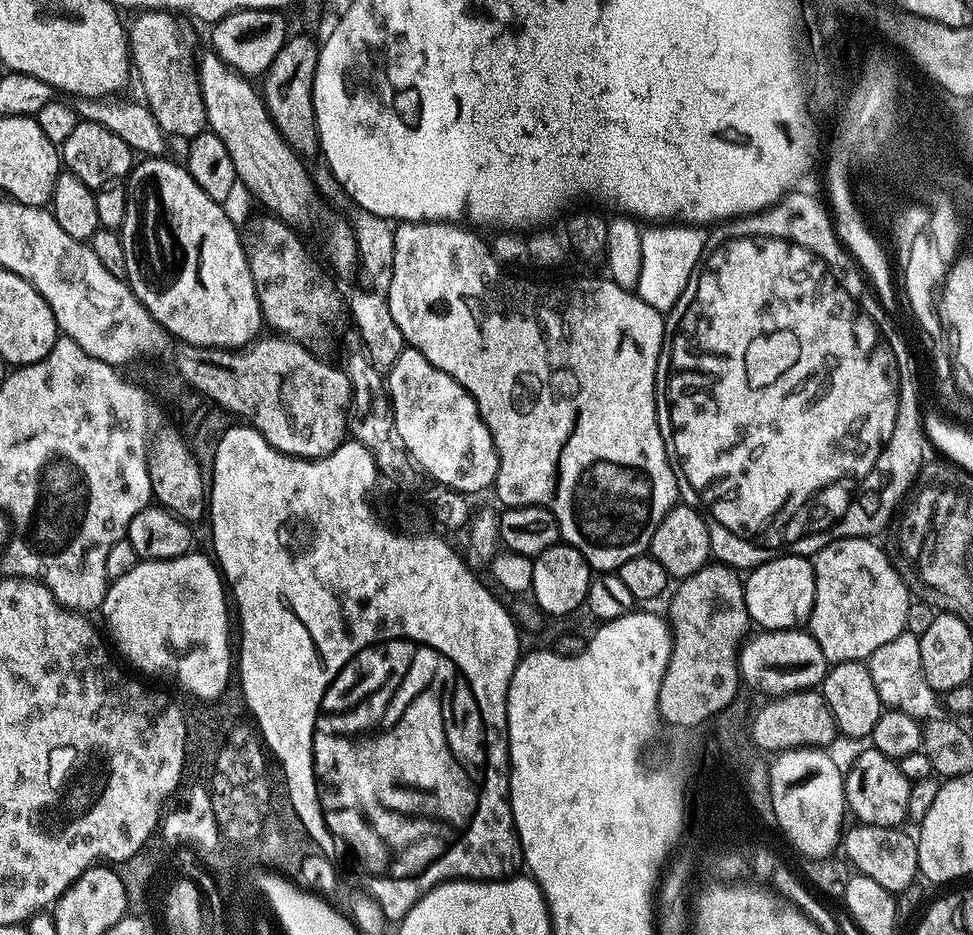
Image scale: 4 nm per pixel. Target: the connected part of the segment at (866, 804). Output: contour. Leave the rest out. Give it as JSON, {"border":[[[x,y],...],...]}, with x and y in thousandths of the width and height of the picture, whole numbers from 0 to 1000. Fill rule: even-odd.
{"border":[[[889,799],[889,804],[880,809],[880,814],[867,826],[867,859],[871,867],[881,874],[883,880],[908,886],[920,886],[933,877],[933,859],[938,835],[927,828],[924,816],[916,813],[900,800]]]}

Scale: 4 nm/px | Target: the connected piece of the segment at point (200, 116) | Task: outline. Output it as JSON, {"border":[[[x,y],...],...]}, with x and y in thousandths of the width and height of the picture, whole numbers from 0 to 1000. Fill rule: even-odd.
{"border":[[[148,11],[131,31],[134,68],[144,80],[147,110],[158,122],[162,135],[174,147],[196,148],[214,137],[212,113],[206,95],[203,64],[185,27],[186,18],[172,11]]]}

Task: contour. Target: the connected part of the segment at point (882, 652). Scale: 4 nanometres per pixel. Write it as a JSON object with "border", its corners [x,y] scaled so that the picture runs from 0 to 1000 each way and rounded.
{"border":[[[930,674],[916,687],[911,687],[898,695],[890,709],[894,723],[902,739],[905,754],[922,761],[935,764],[947,772],[956,769],[966,769],[970,766],[969,754],[965,751],[964,742],[954,734],[948,717],[946,702],[946,683],[939,677]]]}

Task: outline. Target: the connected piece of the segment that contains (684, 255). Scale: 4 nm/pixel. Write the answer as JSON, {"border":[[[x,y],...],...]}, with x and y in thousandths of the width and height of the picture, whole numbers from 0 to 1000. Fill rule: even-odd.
{"border":[[[687,240],[669,244],[672,245],[664,246],[660,251],[660,282],[654,313],[665,326],[684,336],[696,328],[696,321],[704,310],[709,293],[714,291],[728,252],[720,243],[712,241]]]}

